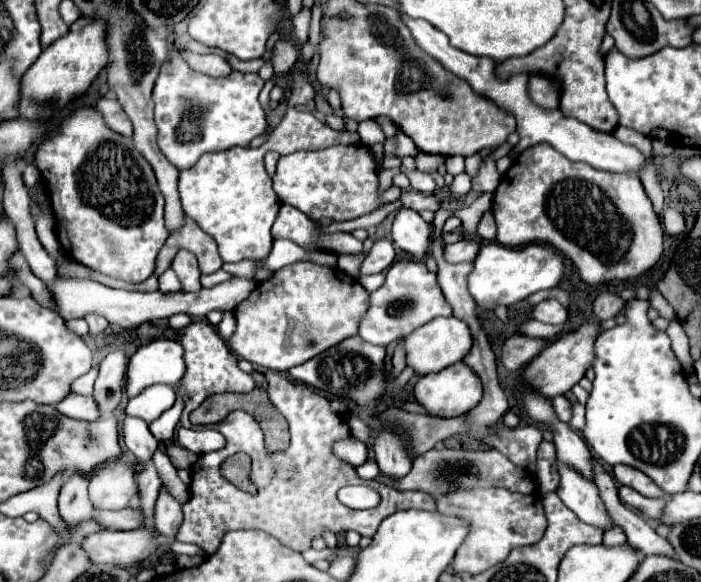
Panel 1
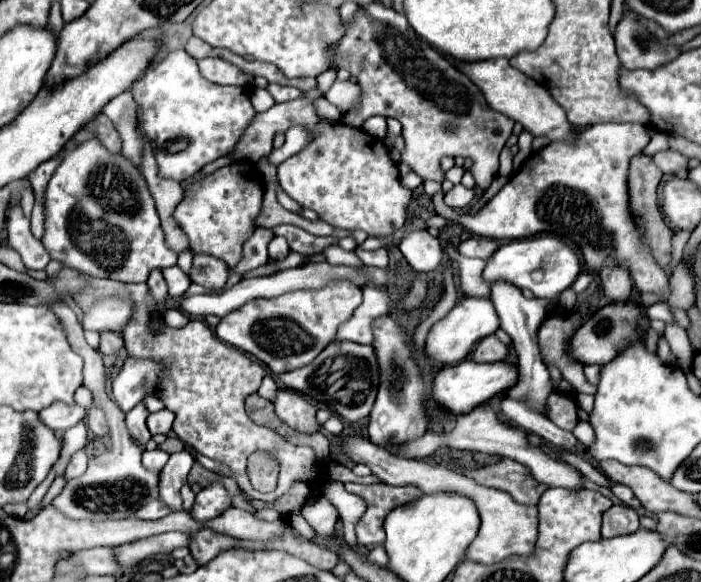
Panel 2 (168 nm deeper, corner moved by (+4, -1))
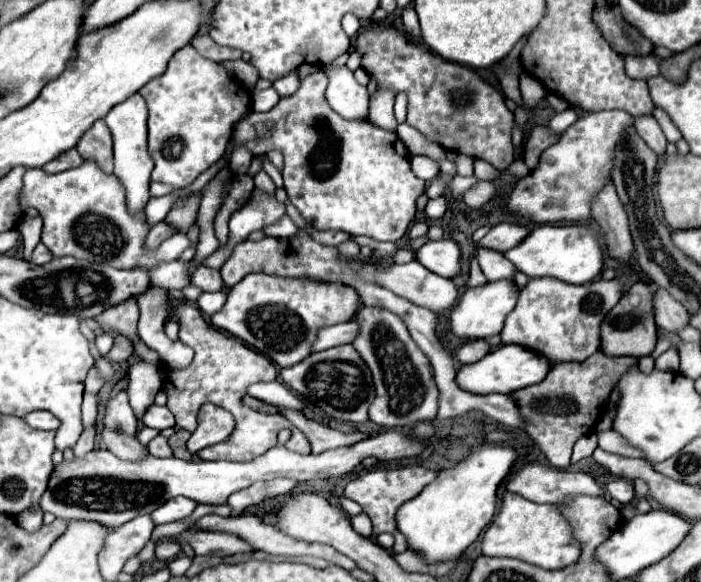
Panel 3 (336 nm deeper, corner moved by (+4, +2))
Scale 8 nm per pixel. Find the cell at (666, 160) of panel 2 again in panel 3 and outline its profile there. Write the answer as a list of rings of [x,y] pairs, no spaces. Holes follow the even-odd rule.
[[[653,115],[633,117],[633,127],[635,127],[635,131],[639,133],[639,137],[641,137],[657,155],[663,155],[663,153],[665,153],[667,139],[665,139],[659,123],[653,119]]]

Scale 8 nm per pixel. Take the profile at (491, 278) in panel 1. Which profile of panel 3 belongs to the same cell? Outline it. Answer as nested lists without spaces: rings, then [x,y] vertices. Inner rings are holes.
[[[573,223],[567,227],[535,225],[523,243],[505,251],[505,257],[531,279],[557,277],[565,283],[581,285],[593,281],[603,271],[603,249],[591,223]]]

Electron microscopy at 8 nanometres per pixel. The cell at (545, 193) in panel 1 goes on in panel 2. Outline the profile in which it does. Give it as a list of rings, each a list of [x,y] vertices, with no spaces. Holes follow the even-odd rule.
[[[595,124],[579,132],[575,144],[565,142],[551,142],[549,146],[533,152],[521,168],[509,178],[509,182],[481,208],[477,216],[458,215],[443,201],[443,192],[440,190],[433,196],[435,212],[449,221],[463,224],[469,232],[491,238],[491,240],[523,240],[535,234],[555,234],[567,244],[573,244],[591,272],[597,272],[605,266],[621,266],[629,270],[635,286],[639,292],[655,292],[667,294],[667,276],[663,268],[651,254],[651,248],[645,244],[641,228],[635,224],[631,204],[629,204],[629,160],[639,154],[649,144],[649,132],[643,124]]]

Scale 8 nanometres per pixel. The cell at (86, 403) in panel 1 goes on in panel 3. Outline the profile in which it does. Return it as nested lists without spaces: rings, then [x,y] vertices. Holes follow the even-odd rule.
[[[31,411],[21,419],[33,429],[57,429],[61,425],[61,421],[55,415],[51,415],[49,411]]]

